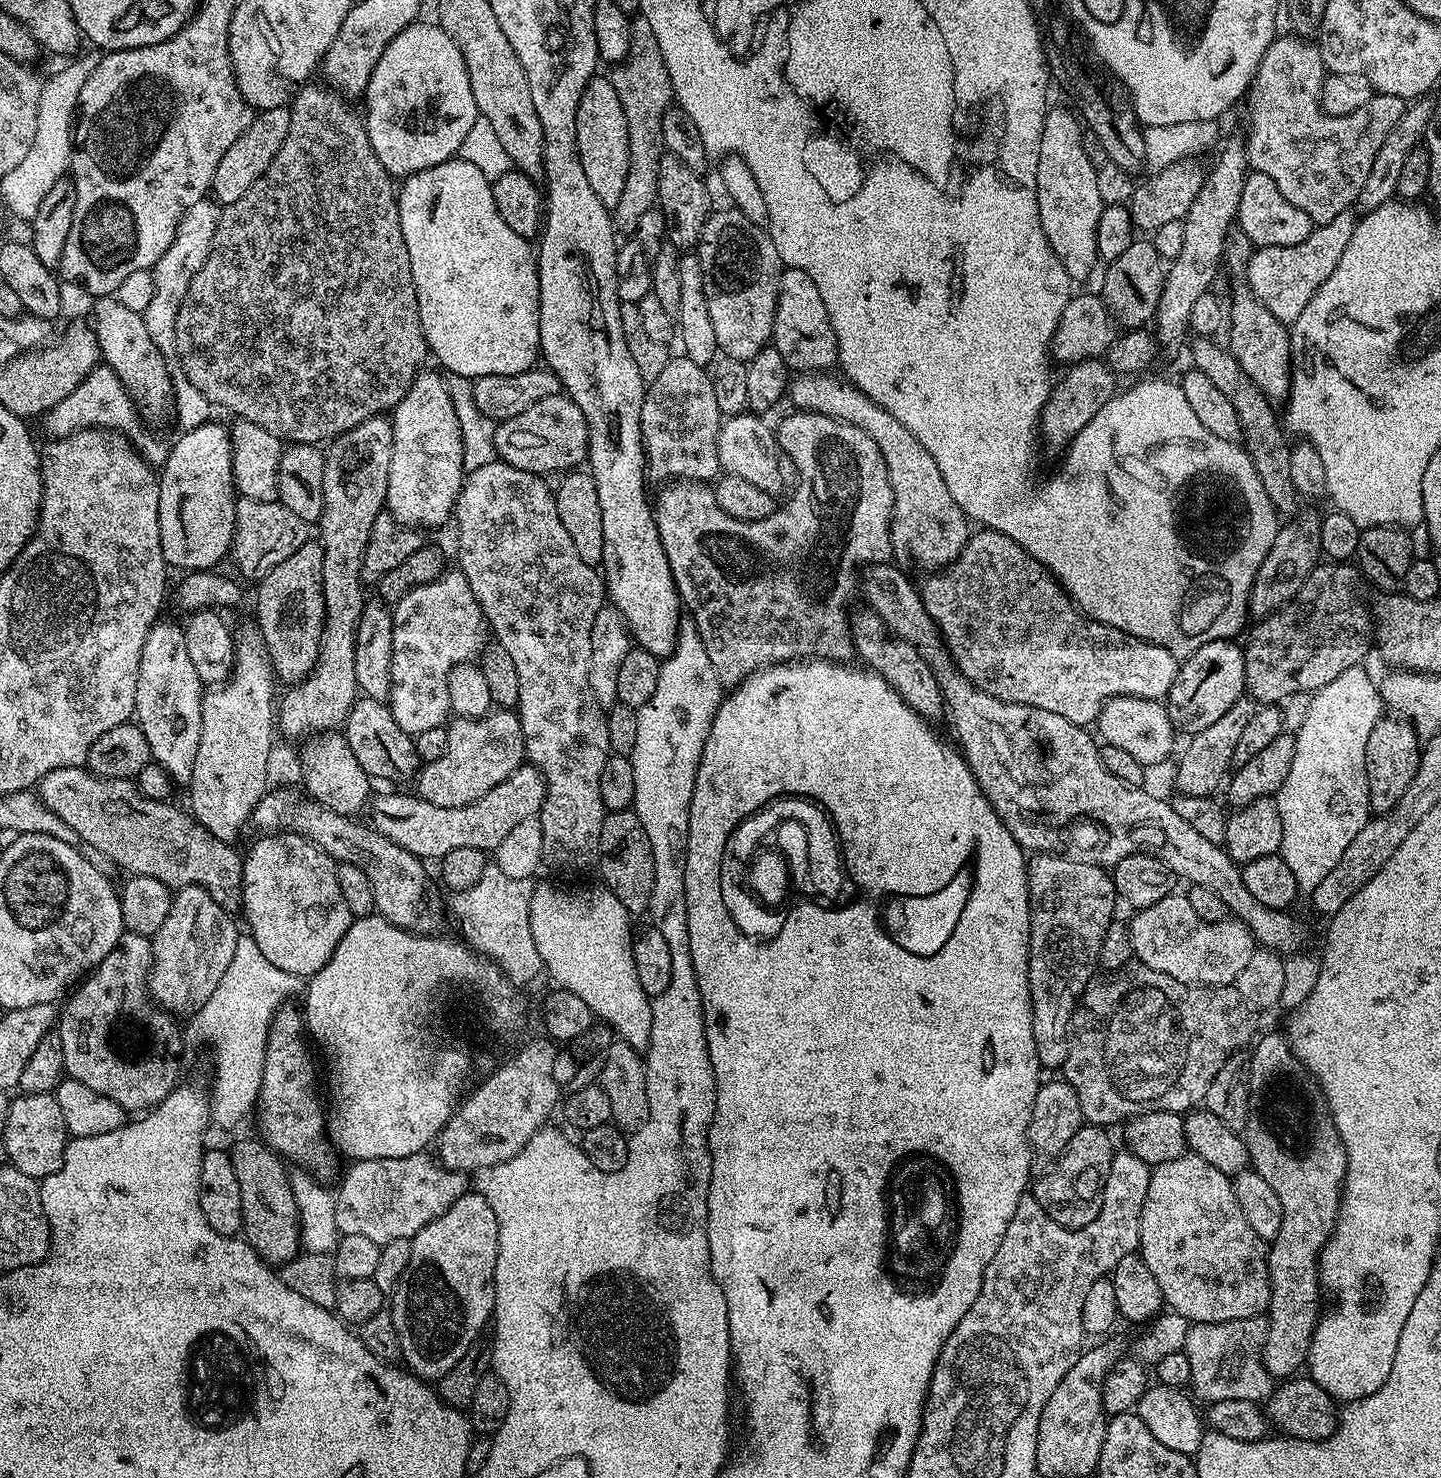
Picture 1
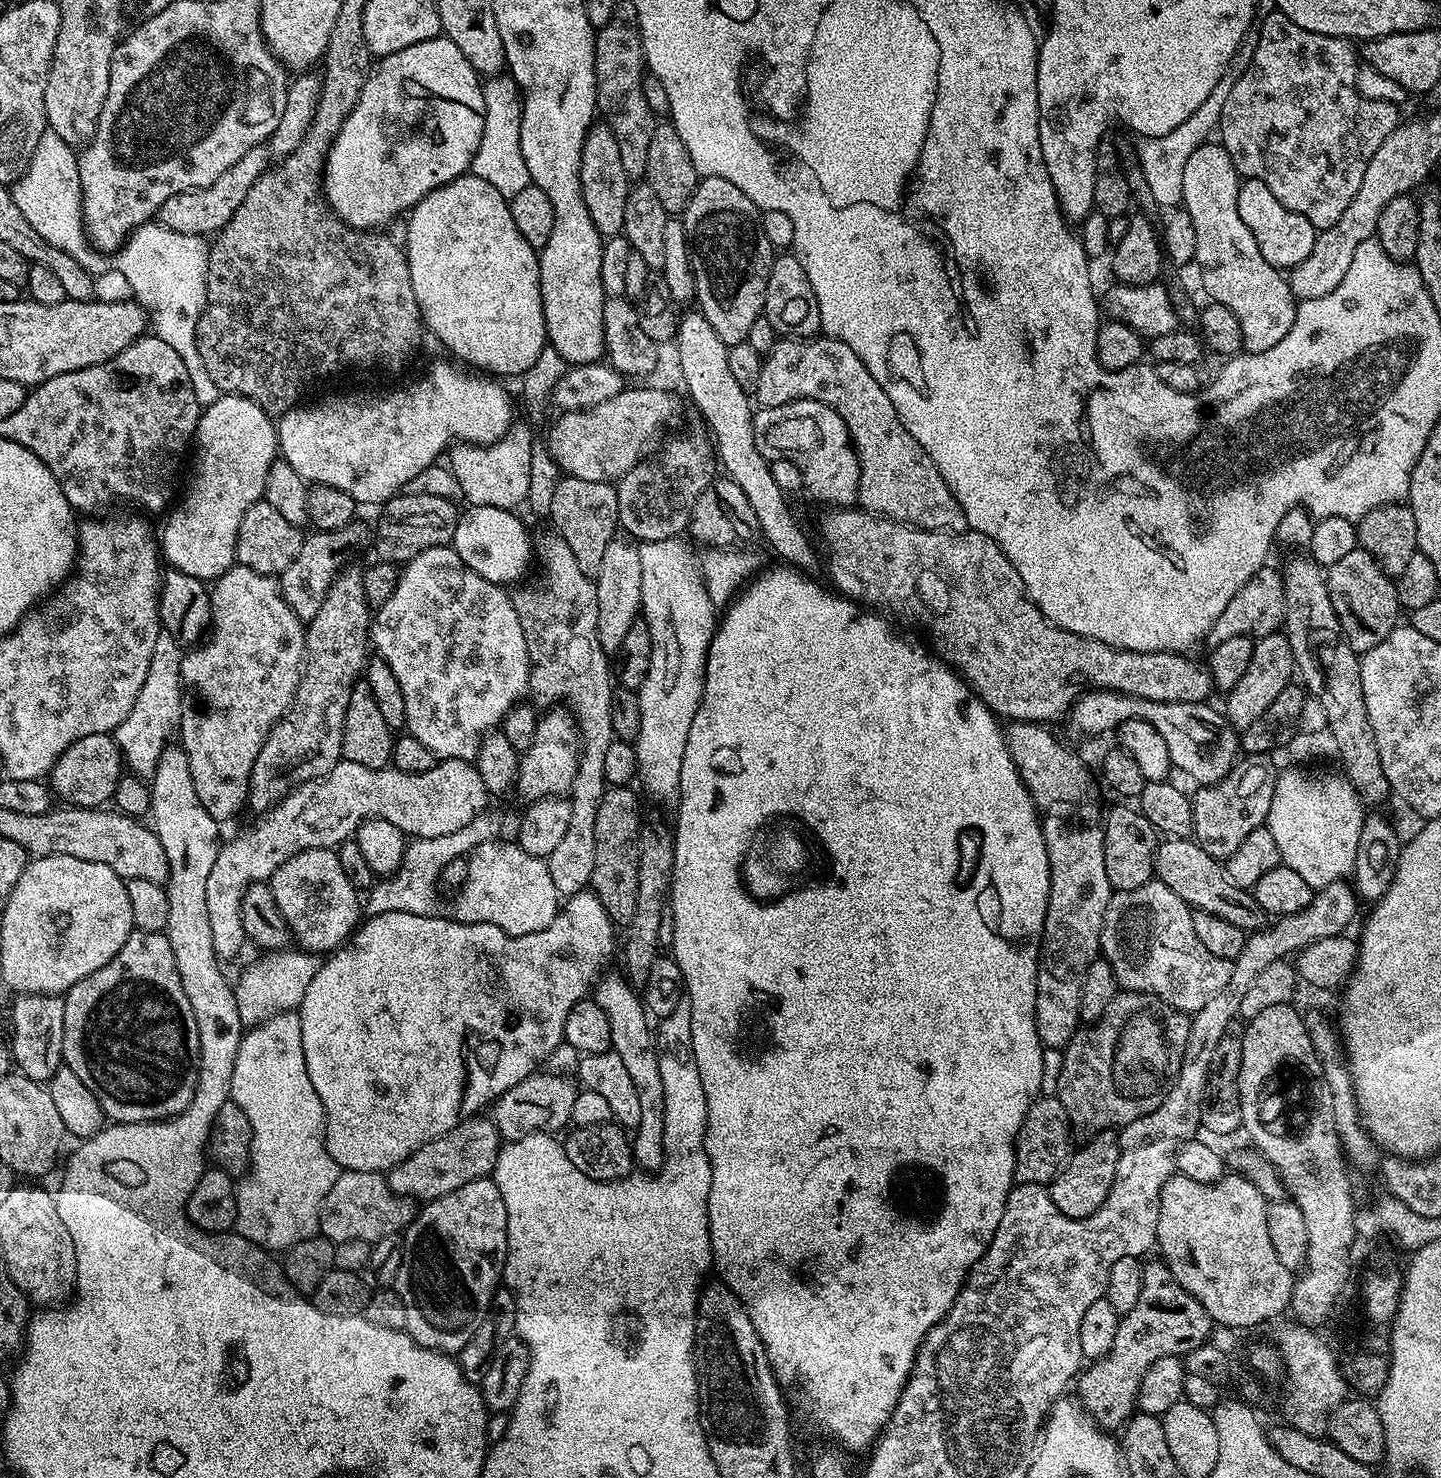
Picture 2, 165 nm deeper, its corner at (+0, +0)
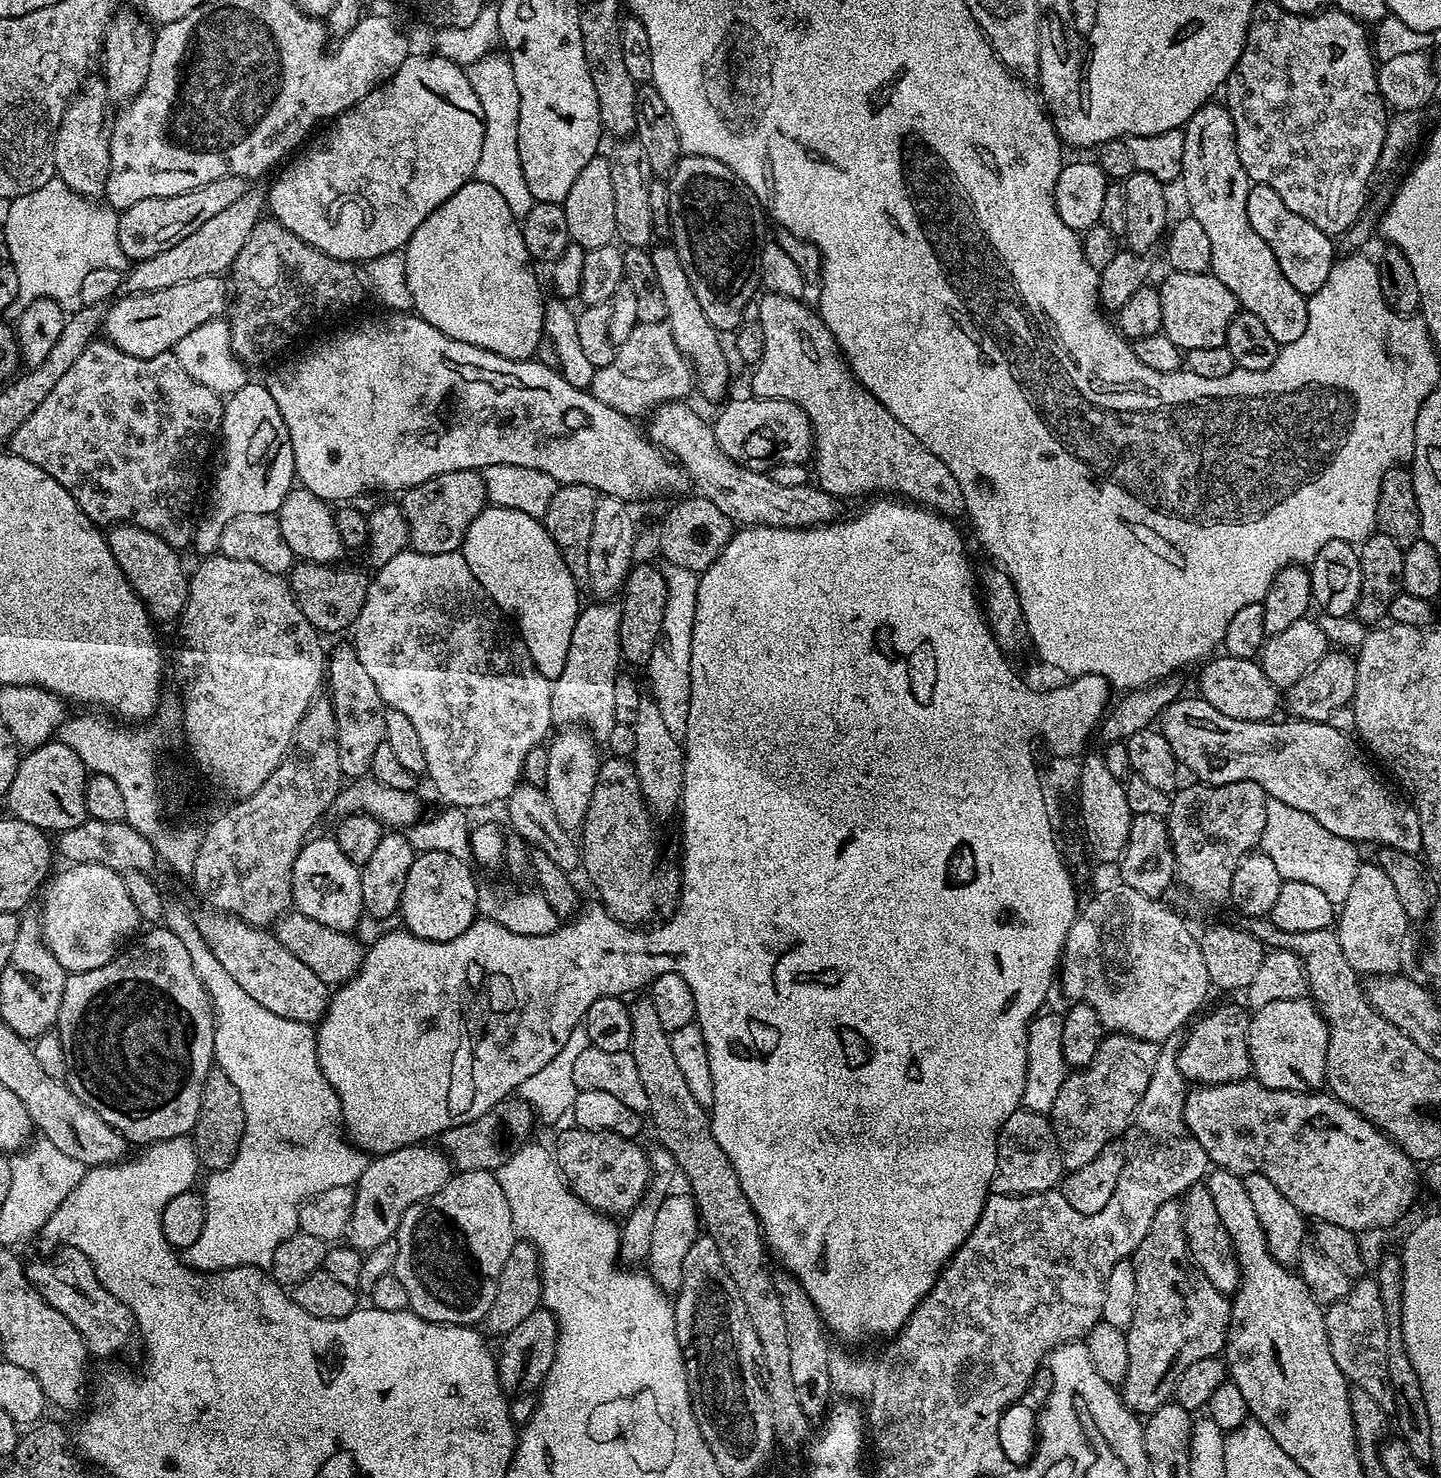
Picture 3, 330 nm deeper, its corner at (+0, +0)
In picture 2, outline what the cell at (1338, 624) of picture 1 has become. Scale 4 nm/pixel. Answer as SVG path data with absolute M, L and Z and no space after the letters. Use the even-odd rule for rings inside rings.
M1359 546L1350 550L1350 554L1344 555L1340 561L1327 565L1326 571L1330 602L1334 602L1334 610L1340 615L1345 636L1357 654L1369 652L1401 623L1402 609L1395 579L1387 576L1376 559Z

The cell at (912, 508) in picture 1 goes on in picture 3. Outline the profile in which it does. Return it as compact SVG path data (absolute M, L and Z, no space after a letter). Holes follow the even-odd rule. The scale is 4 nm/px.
M769 291L763 295L759 297L759 324L766 342L762 358L754 365L753 372L756 373L752 376L751 395L761 400L785 400L796 404L808 415L814 437L814 480L819 488L837 498L864 496L867 492L895 494L905 501L931 508L945 518L963 517L962 486L958 486L954 474L950 474L950 466L946 466L942 458L930 454L930 450L926 450L926 446L922 446L922 442L918 442L918 438L914 438L914 434L910 434L910 430L906 430L906 426L882 406L882 402L875 400L872 393L860 385L819 311L812 309L811 312L803 299L786 298Z

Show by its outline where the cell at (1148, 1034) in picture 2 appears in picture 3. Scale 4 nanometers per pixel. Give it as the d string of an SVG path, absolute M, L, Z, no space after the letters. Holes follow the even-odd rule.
M1108 1034L1087 1068L1069 1071L1050 1113L1062 1162L1068 1172L1078 1170L1078 1166L1086 1166L1086 1162L1098 1158L1102 1146L1123 1137L1128 1131L1136 1108L1146 1094L1146 1086L1150 1086L1157 1051L1157 1045L1151 1040Z

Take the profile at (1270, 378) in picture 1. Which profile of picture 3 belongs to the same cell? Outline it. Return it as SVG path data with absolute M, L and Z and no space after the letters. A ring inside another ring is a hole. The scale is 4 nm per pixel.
M1209 102L1190 117L1184 125L1184 149L1180 180L1184 196L1188 199L1187 211L1206 229L1210 237L1211 273L1234 294L1243 311L1259 318L1277 344L1283 346L1302 338L1308 321L1308 301L1278 270L1278 258L1270 246L1254 234L1250 218L1246 218L1246 198L1250 181L1238 158L1234 122L1223 103Z

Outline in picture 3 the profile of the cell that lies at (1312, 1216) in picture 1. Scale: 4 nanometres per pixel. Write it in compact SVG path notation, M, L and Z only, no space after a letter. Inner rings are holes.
M1301 998L1299 1000L1287 1000L1286 1002L1270 1002L1270 1006L1262 1006L1251 1013L1248 1021L1248 1053L1252 1059L1251 1071L1255 1079L1265 1084L1267 1088L1287 1088L1289 1090L1316 1090L1325 1083L1324 1067L1326 1066L1326 1050L1328 1049L1328 1021L1320 1017L1319 1010L1311 999Z

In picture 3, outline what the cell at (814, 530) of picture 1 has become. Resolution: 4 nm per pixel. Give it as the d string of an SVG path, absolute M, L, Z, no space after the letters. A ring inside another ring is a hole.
M729 399L712 424L718 446L722 446L726 454L737 458L760 456L759 467L764 470L774 467L778 462L803 464L813 455L812 424L799 406L785 400L747 399Z

